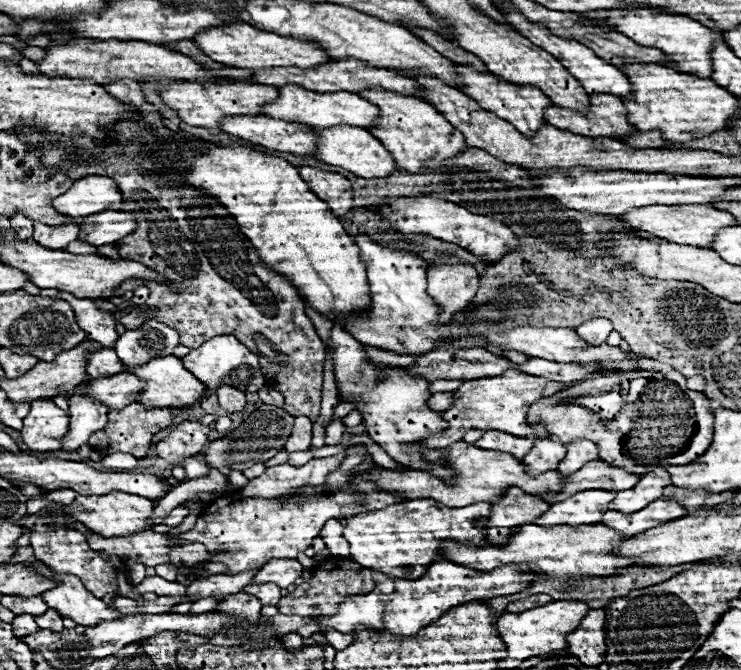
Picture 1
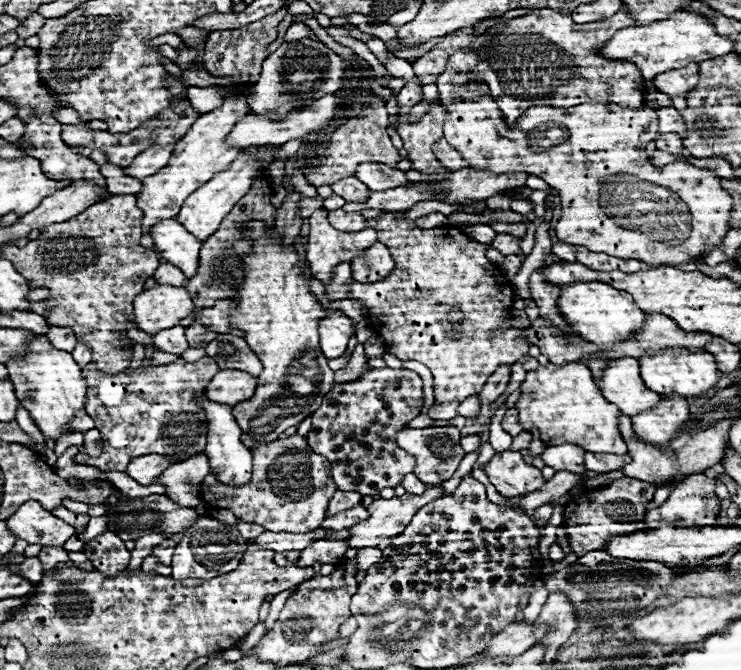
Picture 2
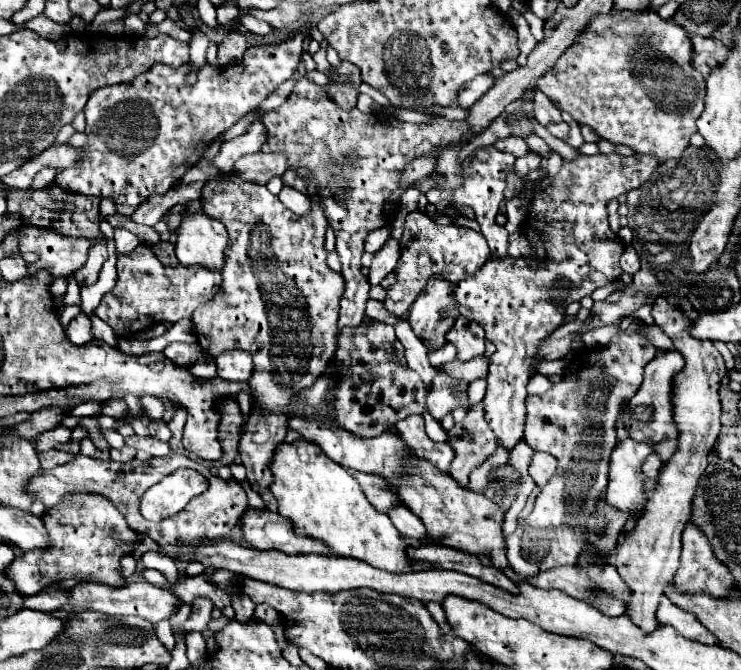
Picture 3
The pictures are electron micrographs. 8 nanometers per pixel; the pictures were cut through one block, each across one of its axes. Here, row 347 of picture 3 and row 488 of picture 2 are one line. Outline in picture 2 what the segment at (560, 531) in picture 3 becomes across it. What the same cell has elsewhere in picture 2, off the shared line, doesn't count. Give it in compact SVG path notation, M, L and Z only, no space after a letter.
M622 478L606 488L586 490L586 494L572 498L564 510L566 538L572 552L582 556L590 550L604 550L612 534L632 534L636 530L644 530L646 526L642 524L642 520L646 514L646 504L652 500L652 496L654 484L634 478Z

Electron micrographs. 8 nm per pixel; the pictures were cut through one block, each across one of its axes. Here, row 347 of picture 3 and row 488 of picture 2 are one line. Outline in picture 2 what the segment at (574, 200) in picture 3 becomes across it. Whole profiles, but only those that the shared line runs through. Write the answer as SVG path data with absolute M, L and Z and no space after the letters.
M516 450L496 452L482 470L486 472L490 484L494 484L496 490L506 498L530 494L540 490L546 482L542 472L526 464L522 454Z

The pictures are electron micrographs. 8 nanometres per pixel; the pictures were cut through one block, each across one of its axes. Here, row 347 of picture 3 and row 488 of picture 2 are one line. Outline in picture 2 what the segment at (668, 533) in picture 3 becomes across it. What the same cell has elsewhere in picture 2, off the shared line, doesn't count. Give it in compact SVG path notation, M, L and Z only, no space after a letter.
M692 474L692 476L686 476L684 480L680 480L672 494L668 496L668 500L654 508L654 510L648 510L646 512L646 518L644 518L644 524L648 530L656 530L660 526L674 526L674 528L690 528L690 526L712 526L716 516L720 514L720 502L718 498L714 496L714 488L716 488L716 480L714 478L708 478L704 474Z

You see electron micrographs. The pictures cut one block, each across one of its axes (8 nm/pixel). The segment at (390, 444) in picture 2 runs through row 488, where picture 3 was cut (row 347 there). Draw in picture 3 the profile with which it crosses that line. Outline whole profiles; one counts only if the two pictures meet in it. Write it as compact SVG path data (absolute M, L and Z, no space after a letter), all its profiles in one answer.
M374 322L358 328L346 328L338 338L338 370L344 372L334 388L334 400L330 402L336 412L338 426L350 430L362 438L374 438L388 430L388 426L426 410L426 386L420 376L388 360L384 344L394 344L396 334L390 324Z

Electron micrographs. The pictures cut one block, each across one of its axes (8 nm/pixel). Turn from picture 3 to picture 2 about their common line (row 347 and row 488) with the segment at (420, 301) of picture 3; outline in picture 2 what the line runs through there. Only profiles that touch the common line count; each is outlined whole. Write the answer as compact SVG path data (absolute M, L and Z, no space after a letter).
M428 486L424 494L414 496L414 494L404 494L404 496L394 496L390 500L374 500L368 506L370 518L360 522L358 526L350 528L350 548L370 548L378 546L376 538L394 538L398 536L406 524L412 520L416 510L424 506L424 502L434 502L436 498L442 498L442 488L438 486Z

